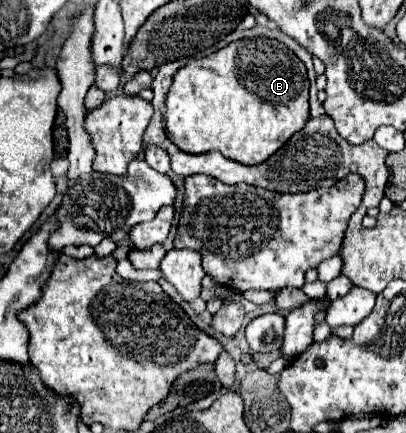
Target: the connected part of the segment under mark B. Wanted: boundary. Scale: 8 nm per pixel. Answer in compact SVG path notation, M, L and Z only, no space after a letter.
M261 36L261 38L249 38L249 40L237 40L231 42L229 46L221 48L219 52L213 52L201 60L191 60L189 64L185 64L173 78L173 84L169 88L167 100L165 100L165 130L167 130L167 138L183 152L187 154L205 154L211 150L221 152L225 158L229 160L237 160L239 164L261 164L265 162L269 156L273 156L273 152L277 152L293 134L301 132L301 128L305 126L305 122L309 120L309 80L307 80L307 68L305 64L297 58L297 52L305 52L301 46L297 46L297 42L293 42L289 36L281 36L281 38L269 38L269 36Z

